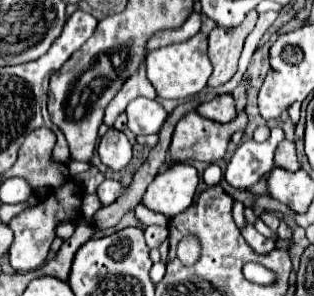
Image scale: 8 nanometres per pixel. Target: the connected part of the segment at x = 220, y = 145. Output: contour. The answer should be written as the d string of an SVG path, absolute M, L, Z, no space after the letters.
M197 111L183 115L175 127L169 157L175 161L205 161L217 163L223 159L231 135L243 129L247 123L245 113L239 113L235 121L221 125L201 117Z

